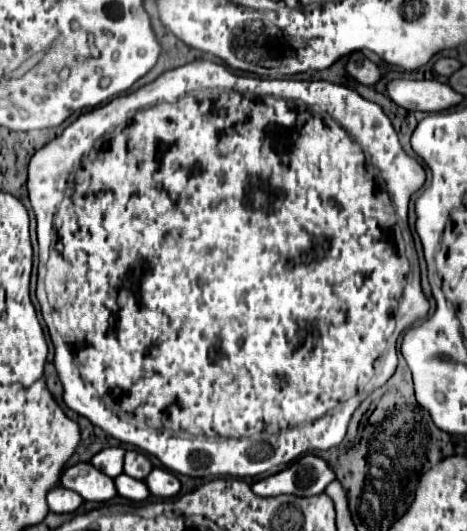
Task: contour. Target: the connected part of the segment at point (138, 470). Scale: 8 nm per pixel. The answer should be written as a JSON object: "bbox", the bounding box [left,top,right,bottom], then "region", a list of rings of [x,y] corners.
{"bbox":[125,451,151,479],"region":[[[127,451],[125,455],[125,473],[133,479],[145,479],[151,473],[151,461],[139,451]]]}

